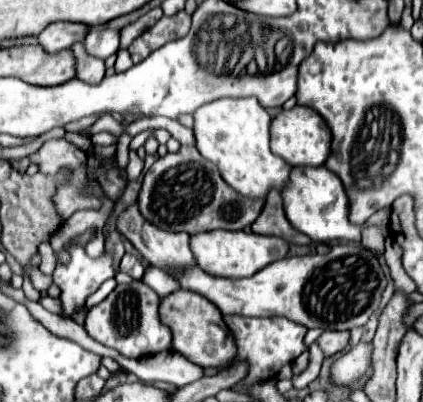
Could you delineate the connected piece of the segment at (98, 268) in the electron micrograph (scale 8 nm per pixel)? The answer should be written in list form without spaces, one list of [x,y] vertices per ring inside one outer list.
[[[88,229],[86,233],[82,235],[76,235],[70,243],[64,245],[64,251],[70,255],[70,261],[68,263],[62,263],[58,257],[56,257],[56,269],[52,273],[54,277],[54,283],[62,289],[62,295],[60,295],[60,301],[62,301],[62,307],[64,307],[64,315],[70,317],[74,313],[76,307],[84,305],[84,299],[94,293],[106,279],[114,277],[116,271],[114,271],[114,253],[110,251],[104,251],[100,257],[90,257],[86,253],[86,245],[94,239],[94,229]]]

